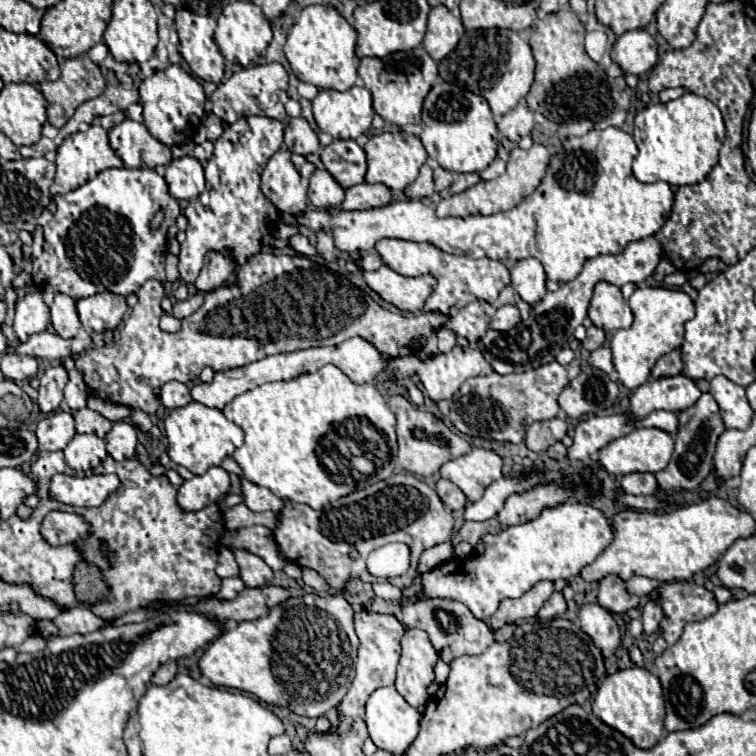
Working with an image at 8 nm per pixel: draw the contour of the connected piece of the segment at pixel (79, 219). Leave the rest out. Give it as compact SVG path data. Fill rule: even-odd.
M105 169L93 181L87 181L75 191L53 197L57 211L49 225L43 229L45 245L43 255L33 263L33 281L37 289L57 291L69 297L83 299L95 295L95 277L97 281L111 293L129 295L137 293L139 287L149 281L165 281L165 253L167 253L167 227L175 223L179 211L177 199L173 199L167 191L167 183L153 169ZM157 211L165 213L165 219L157 231L151 231L151 219Z

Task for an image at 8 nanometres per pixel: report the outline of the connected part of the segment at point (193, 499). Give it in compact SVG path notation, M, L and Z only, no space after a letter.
M211 467L207 473L183 481L177 493L177 503L183 511L199 511L205 507L205 497L211 503L217 503L227 493L229 493L229 473L223 467Z

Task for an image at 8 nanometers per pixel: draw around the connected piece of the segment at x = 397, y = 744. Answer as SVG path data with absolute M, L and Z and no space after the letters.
M381 687L375 689L367 701L367 715L365 715L365 723L369 729L369 737L373 739L373 743L379 749L385 749L393 755L403 755L405 749L413 743L413 739L417 737L419 731L419 719L421 713L411 707L399 693L395 687Z

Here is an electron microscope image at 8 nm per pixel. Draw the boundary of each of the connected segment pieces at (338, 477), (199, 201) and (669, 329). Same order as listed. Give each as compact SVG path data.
M325 365L317 373L289 381L255 387L227 403L223 413L245 431L245 445L233 453L245 479L267 487L283 501L307 503L313 509L323 509L325 503L337 501L357 489L351 467L341 461L331 441L323 441L335 423L343 423L349 417L367 417L389 443L397 437L396 417L383 395L373 385L353 383L335 365Z
M247 117L247 121L237 121L235 125L229 125L225 129L225 133L215 141L215 151L213 157L207 161L205 167L205 191L191 199L189 205L185 207L185 217L189 221L187 225L187 241L181 245L181 253L179 253L179 273L181 279L185 283L193 283L203 267L203 257L207 251L221 251L221 249L229 249L235 257L235 261L241 265L245 263L251 255L255 255L261 249L261 237L265 233L269 233L269 229L273 229L281 215L277 211L277 207L265 199L265 195L259 189L259 177L261 171L265 169L265 163L269 161L269 157L283 145L283 123L277 119L269 119L269 117Z
M637 287L629 299L629 307L633 311L635 321L629 329L617 331L611 337L611 351L619 381L625 387L635 389L649 379L651 369L659 357L681 347L685 335L683 325L693 317L695 305L683 291L673 291L665 287Z

